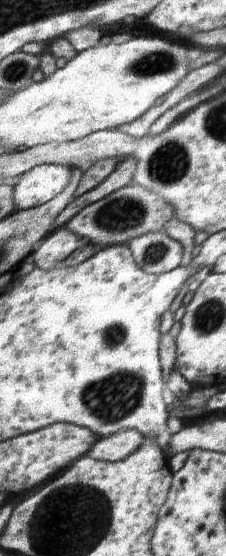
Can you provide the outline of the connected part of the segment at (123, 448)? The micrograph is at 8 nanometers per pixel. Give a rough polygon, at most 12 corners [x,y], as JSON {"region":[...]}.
{"region":[[121,430],[98,439],[88,456],[121,461],[136,452],[144,434]]}

